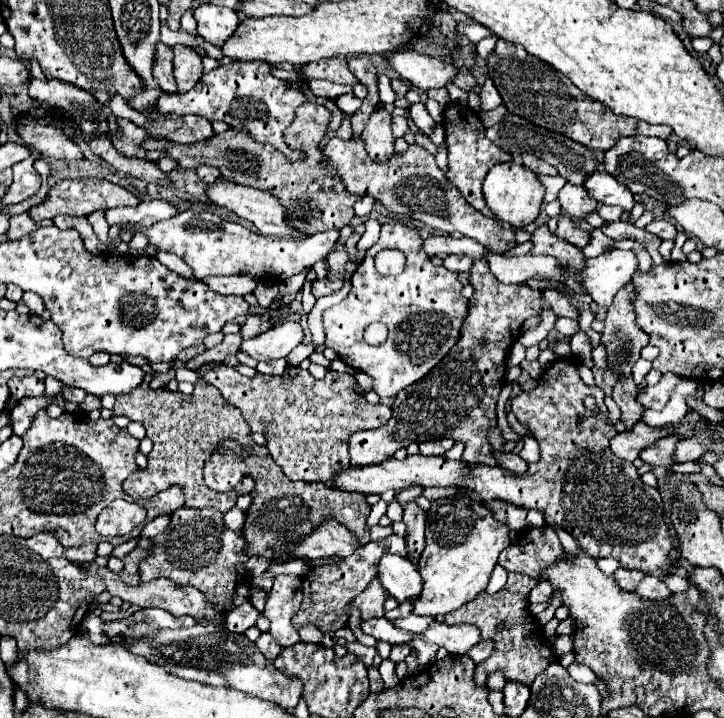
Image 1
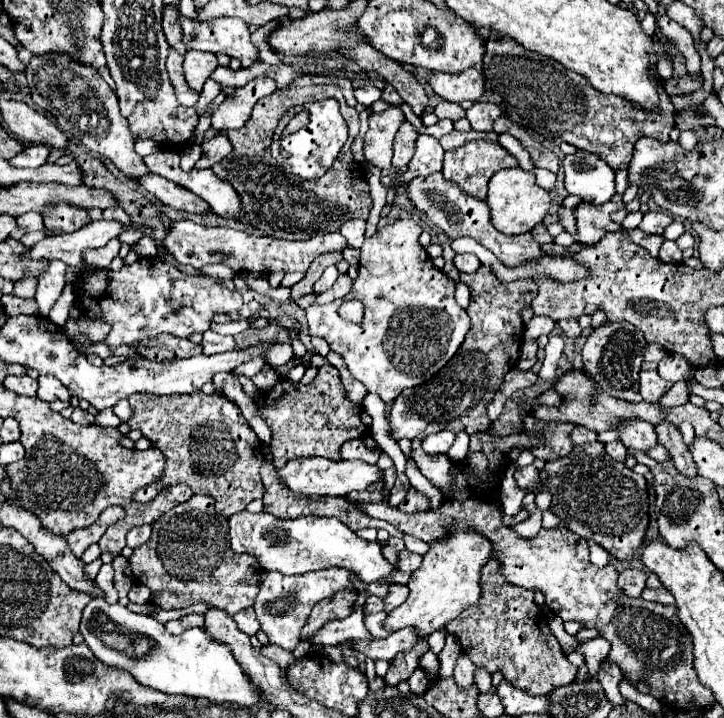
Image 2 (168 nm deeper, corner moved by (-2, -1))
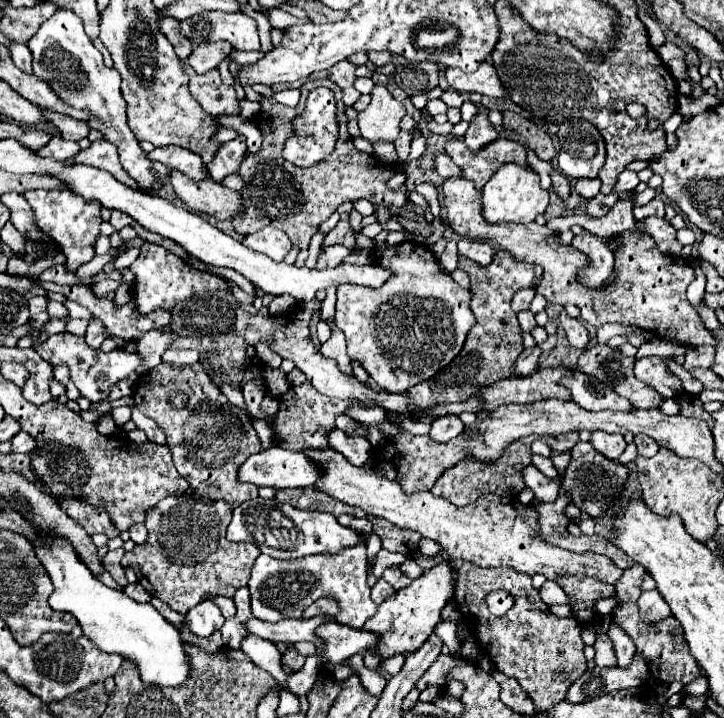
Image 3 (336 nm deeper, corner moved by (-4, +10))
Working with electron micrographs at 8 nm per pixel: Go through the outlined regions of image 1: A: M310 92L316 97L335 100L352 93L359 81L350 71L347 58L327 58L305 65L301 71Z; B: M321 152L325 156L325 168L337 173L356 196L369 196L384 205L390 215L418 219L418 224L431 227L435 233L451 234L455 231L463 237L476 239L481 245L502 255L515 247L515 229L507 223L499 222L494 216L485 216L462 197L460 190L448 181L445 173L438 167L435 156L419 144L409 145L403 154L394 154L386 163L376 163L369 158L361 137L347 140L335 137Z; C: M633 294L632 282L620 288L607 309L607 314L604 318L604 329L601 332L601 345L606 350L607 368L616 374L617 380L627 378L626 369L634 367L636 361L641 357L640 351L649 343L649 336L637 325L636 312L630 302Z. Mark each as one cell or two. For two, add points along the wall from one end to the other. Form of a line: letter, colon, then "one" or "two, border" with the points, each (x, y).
A: two, border (307, 80), (311, 78), (327, 79), (341, 84), (348, 84), (352, 87)
B: one
C: one

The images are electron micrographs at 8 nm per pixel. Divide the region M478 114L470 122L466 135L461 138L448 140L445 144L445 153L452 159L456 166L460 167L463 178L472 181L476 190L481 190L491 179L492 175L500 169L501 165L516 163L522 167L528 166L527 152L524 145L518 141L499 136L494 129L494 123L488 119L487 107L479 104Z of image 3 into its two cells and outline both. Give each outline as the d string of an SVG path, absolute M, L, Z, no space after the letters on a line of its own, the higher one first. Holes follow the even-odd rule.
M479 104L477 108L478 114L470 122L470 127L468 127L466 135L462 138L466 148L472 153L477 153L485 145L489 145L490 142L499 138L498 133L494 129L494 123L488 119L487 107Z
M499 136L496 141L485 145L477 153L468 150L461 138L452 137L445 144L445 153L460 167L463 178L472 181L476 190L481 190L501 165L508 163L516 163L522 167L529 165L524 145L504 136Z

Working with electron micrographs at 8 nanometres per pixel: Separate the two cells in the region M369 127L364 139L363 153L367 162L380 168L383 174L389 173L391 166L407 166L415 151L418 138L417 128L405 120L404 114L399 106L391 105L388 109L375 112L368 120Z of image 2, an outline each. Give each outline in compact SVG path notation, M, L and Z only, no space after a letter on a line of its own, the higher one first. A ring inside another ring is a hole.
M391 105L384 111L372 113L368 120L369 127L363 147L364 157L367 162L380 168L383 174L389 173L392 166L394 139L404 119L399 106Z
M404 119L394 139L392 166L403 167L410 163L418 135L417 128Z

